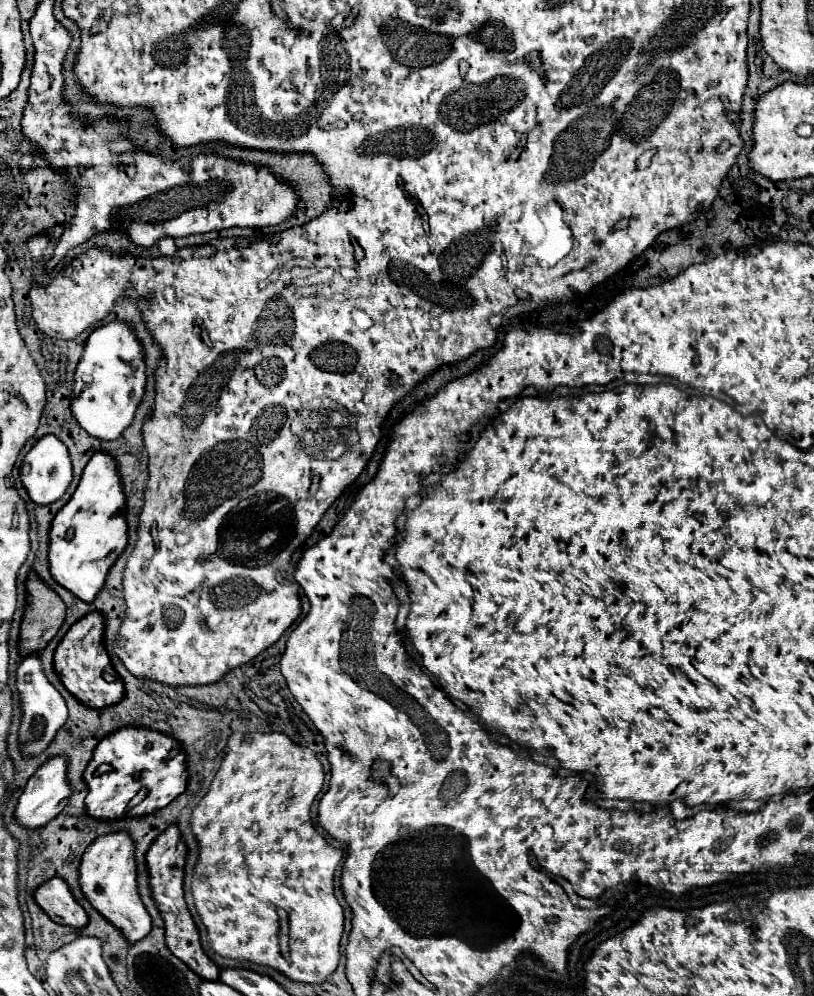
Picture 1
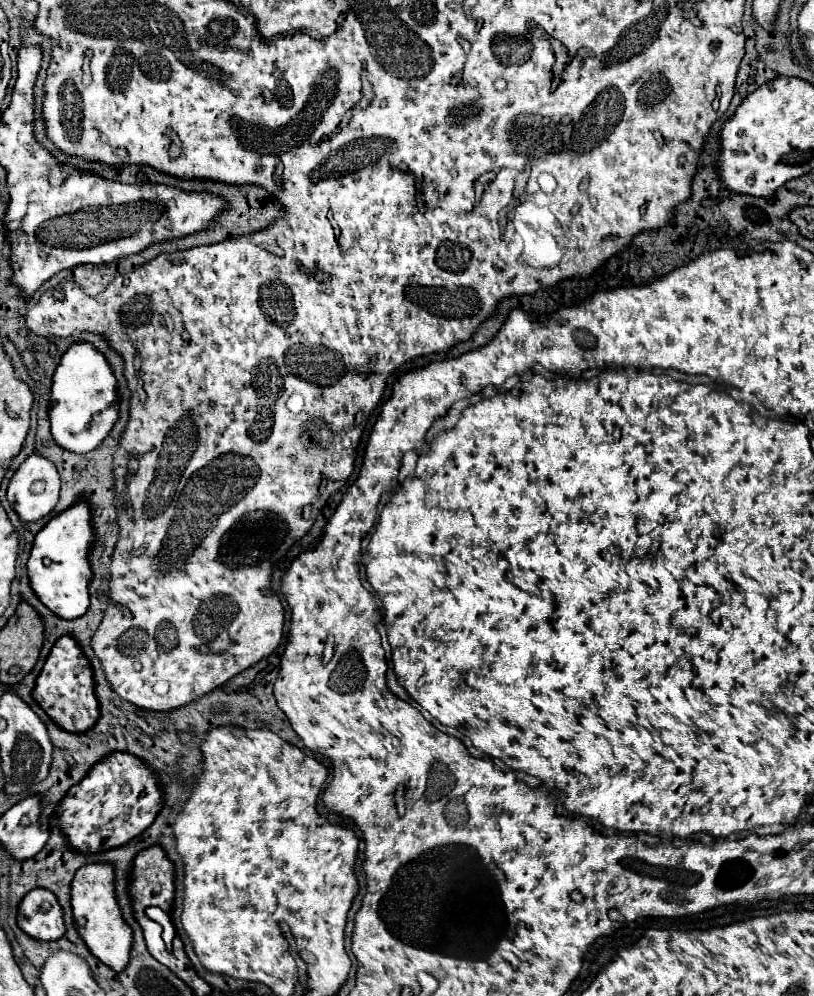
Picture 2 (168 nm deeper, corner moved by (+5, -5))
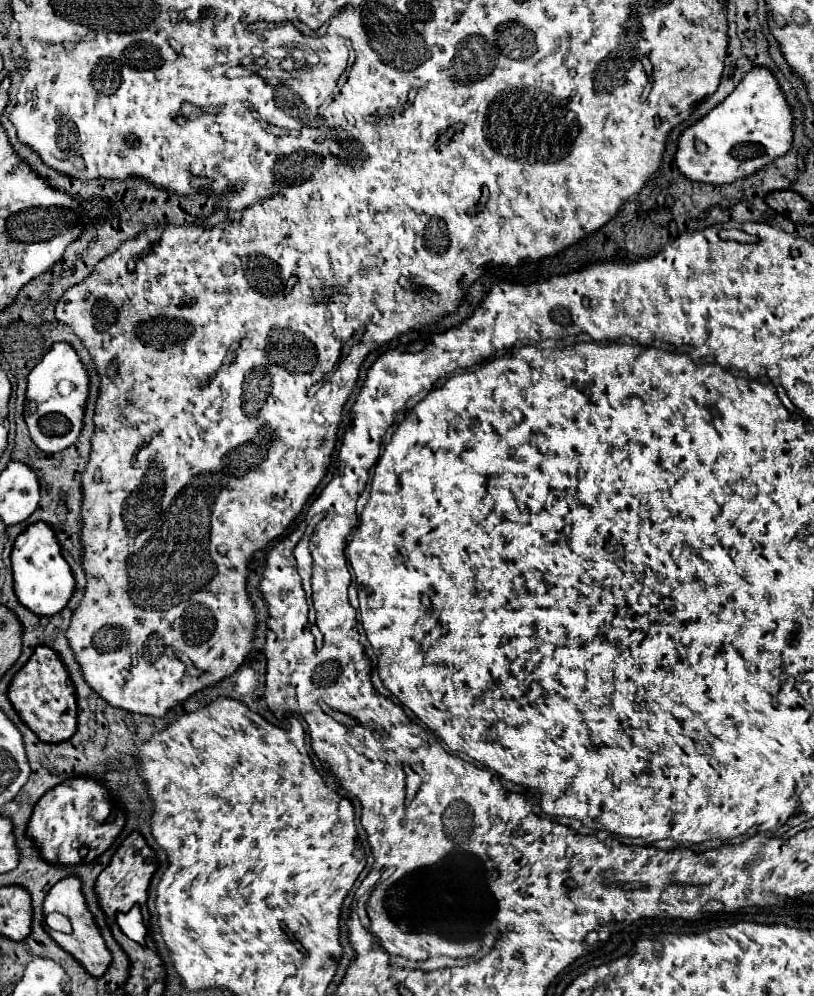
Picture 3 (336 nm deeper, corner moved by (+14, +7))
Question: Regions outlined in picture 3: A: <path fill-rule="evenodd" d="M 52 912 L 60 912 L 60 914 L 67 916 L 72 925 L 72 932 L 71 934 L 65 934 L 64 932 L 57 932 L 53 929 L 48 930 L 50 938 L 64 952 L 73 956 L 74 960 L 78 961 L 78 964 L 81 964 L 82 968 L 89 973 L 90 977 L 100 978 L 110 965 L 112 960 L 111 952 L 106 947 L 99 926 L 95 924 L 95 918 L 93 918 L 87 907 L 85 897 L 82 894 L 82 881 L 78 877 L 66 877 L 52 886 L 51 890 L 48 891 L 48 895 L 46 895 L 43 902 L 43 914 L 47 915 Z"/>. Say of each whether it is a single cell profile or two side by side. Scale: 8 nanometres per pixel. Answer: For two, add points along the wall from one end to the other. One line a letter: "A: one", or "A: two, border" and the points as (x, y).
A: one

